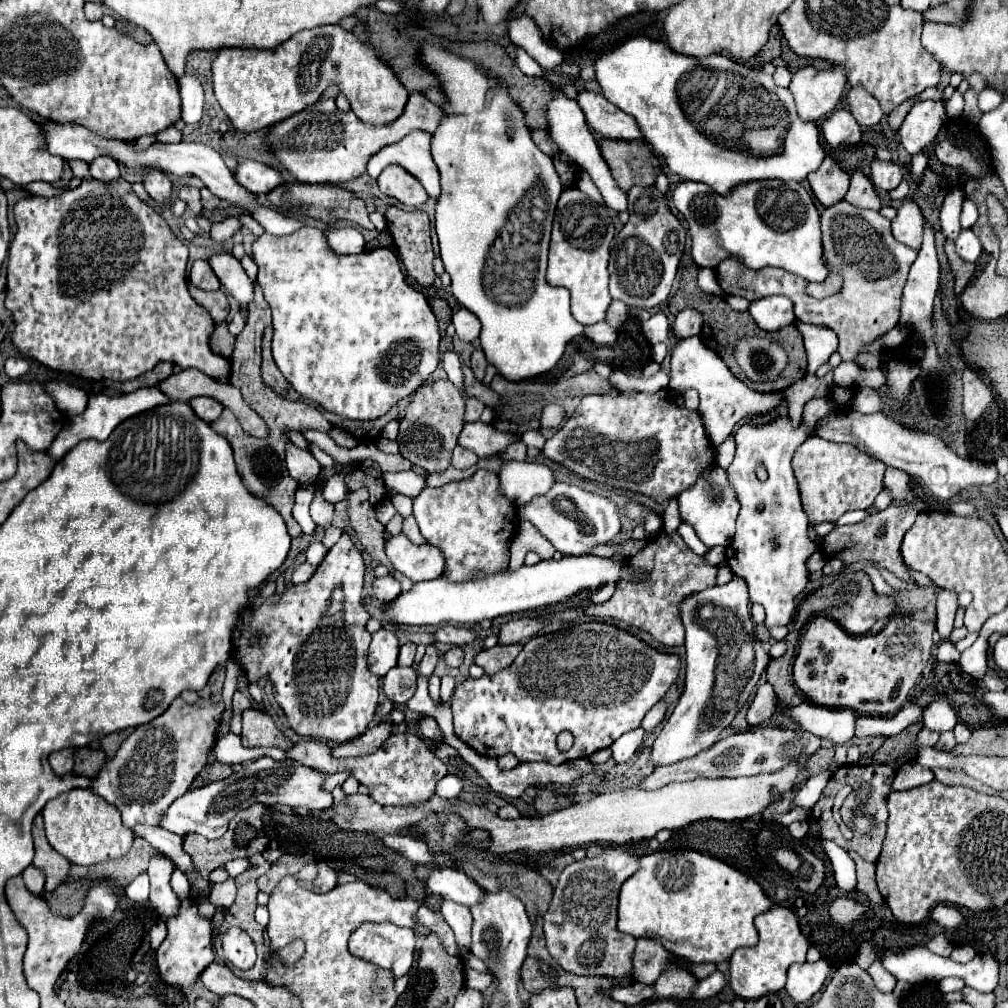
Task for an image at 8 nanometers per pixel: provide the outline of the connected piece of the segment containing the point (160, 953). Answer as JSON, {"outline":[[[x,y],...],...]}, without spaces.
{"outline":[[[185,899],[177,911],[177,915],[167,921],[167,937],[157,949],[157,969],[165,983],[169,985],[193,985],[199,973],[213,963],[213,921],[209,917],[201,917],[197,905],[191,899]]]}

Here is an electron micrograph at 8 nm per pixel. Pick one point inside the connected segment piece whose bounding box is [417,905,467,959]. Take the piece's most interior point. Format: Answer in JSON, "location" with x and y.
{"location":[434,920]}

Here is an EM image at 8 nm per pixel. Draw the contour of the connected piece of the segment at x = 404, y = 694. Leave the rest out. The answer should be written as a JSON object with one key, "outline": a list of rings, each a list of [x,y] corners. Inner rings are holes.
{"outline":[[[393,667],[383,679],[385,695],[395,703],[407,703],[415,693],[415,673],[411,667]]]}

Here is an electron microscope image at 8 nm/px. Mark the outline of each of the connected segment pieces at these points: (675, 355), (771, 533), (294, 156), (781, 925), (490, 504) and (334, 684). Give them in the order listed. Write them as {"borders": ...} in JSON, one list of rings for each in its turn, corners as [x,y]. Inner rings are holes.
{"borders":[[[[665,313],[651,315],[641,325],[641,331],[649,339],[651,345],[671,343],[673,351],[671,351],[671,381],[669,381],[669,387],[677,393],[685,393],[689,389],[695,389],[699,393],[699,399],[701,399],[699,411],[701,411],[701,417],[703,417],[703,423],[707,427],[707,433],[711,437],[713,447],[717,447],[725,439],[729,439],[735,423],[741,421],[743,417],[765,413],[765,411],[773,409],[777,403],[781,403],[779,393],[759,393],[759,391],[749,389],[743,381],[739,381],[729,371],[729,367],[721,361],[721,357],[715,351],[707,349],[697,335],[687,337],[687,339],[675,339],[671,335],[671,327],[669,327]]],[[[779,415],[763,425],[741,425],[735,431],[737,453],[727,467],[727,483],[735,491],[741,505],[737,517],[737,531],[725,549],[725,559],[731,571],[745,579],[749,587],[751,603],[765,609],[765,627],[789,625],[797,605],[795,597],[807,587],[809,571],[805,567],[807,557],[815,551],[813,541],[807,535],[809,519],[801,507],[801,495],[791,467],[795,449],[811,435],[803,419],[795,427],[789,415]],[[757,465],[767,469],[767,481],[757,479]]],[[[411,93],[403,115],[399,115],[397,121],[385,127],[365,125],[361,123],[361,119],[357,119],[353,111],[341,113],[335,107],[335,99],[319,99],[317,103],[309,105],[305,111],[295,113],[293,117],[277,123],[271,129],[273,135],[269,137],[269,141],[281,165],[289,169],[299,181],[303,183],[345,183],[365,173],[369,157],[375,155],[379,149],[401,141],[405,135],[417,129],[433,133],[441,125],[443,117],[445,113],[441,111],[441,107],[433,105],[423,93]]],[[[775,905],[769,911],[757,915],[755,927],[759,931],[759,943],[755,947],[737,949],[729,959],[729,963],[731,963],[731,973],[729,973],[731,989],[745,1001],[759,999],[767,993],[781,991],[785,987],[785,979],[787,979],[785,973],[787,973],[789,965],[805,963],[805,955],[809,949],[809,941],[801,933],[797,917],[787,907]]],[[[477,469],[469,479],[463,481],[451,481],[437,489],[423,489],[421,495],[413,499],[413,517],[417,519],[417,525],[421,529],[421,535],[427,539],[427,543],[439,547],[445,555],[445,571],[449,573],[451,581],[463,581],[473,579],[477,573],[495,573],[507,567],[509,561],[509,545],[517,531],[517,517],[515,517],[515,505],[509,503],[505,497],[497,491],[497,475],[487,469]]],[[[343,533],[307,583],[289,585],[279,599],[267,599],[257,611],[247,607],[237,623],[233,633],[233,657],[237,655],[250,683],[264,676],[271,679],[275,701],[285,711],[291,729],[297,735],[327,743],[345,743],[361,737],[373,721],[381,679],[367,667],[371,633],[365,631],[369,613],[361,605],[363,577],[365,563],[361,551],[355,547],[351,535]]]]}

